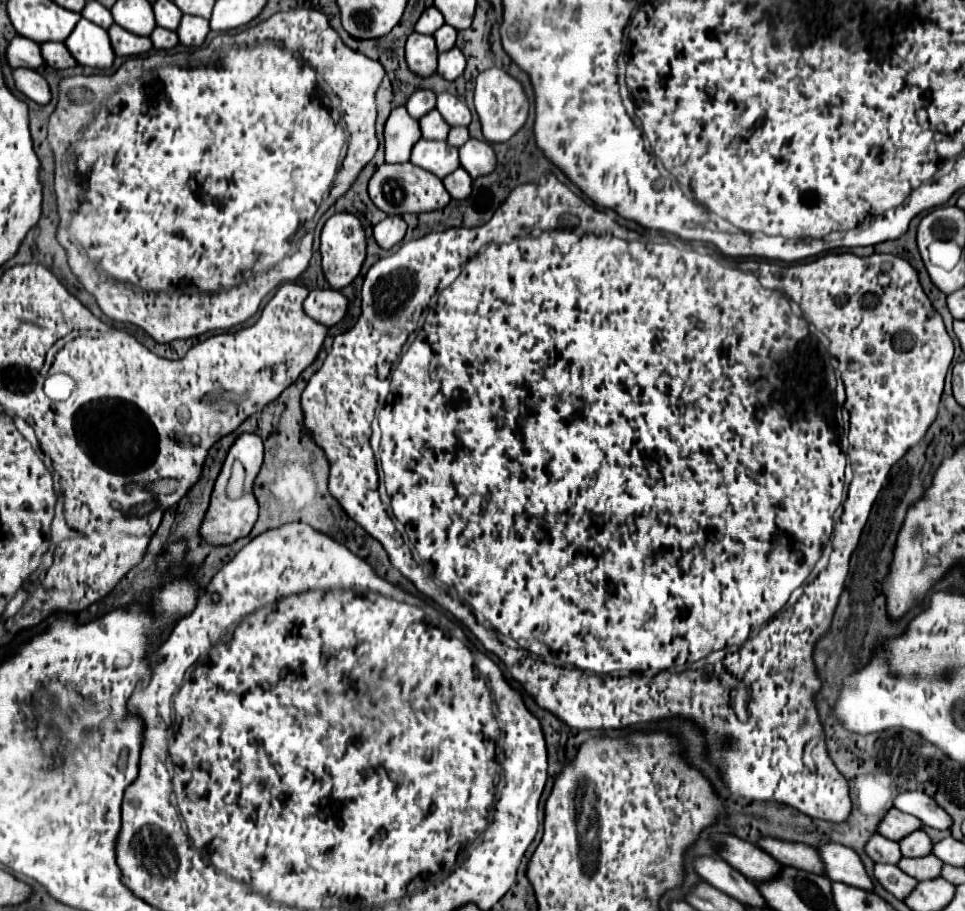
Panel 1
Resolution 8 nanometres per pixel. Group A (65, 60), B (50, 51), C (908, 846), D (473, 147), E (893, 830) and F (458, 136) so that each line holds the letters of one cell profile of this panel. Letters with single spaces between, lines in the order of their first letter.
A B
C
D
E
F

